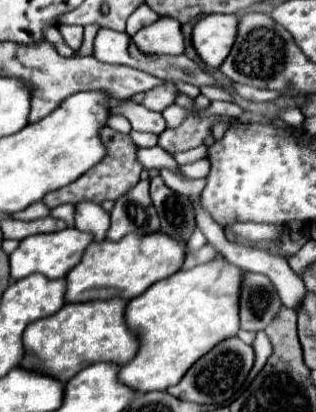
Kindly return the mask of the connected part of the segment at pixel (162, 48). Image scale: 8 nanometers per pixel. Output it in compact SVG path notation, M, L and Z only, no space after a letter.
M159 18L153 24L141 28L133 42L145 54L183 54L181 24L175 18Z

